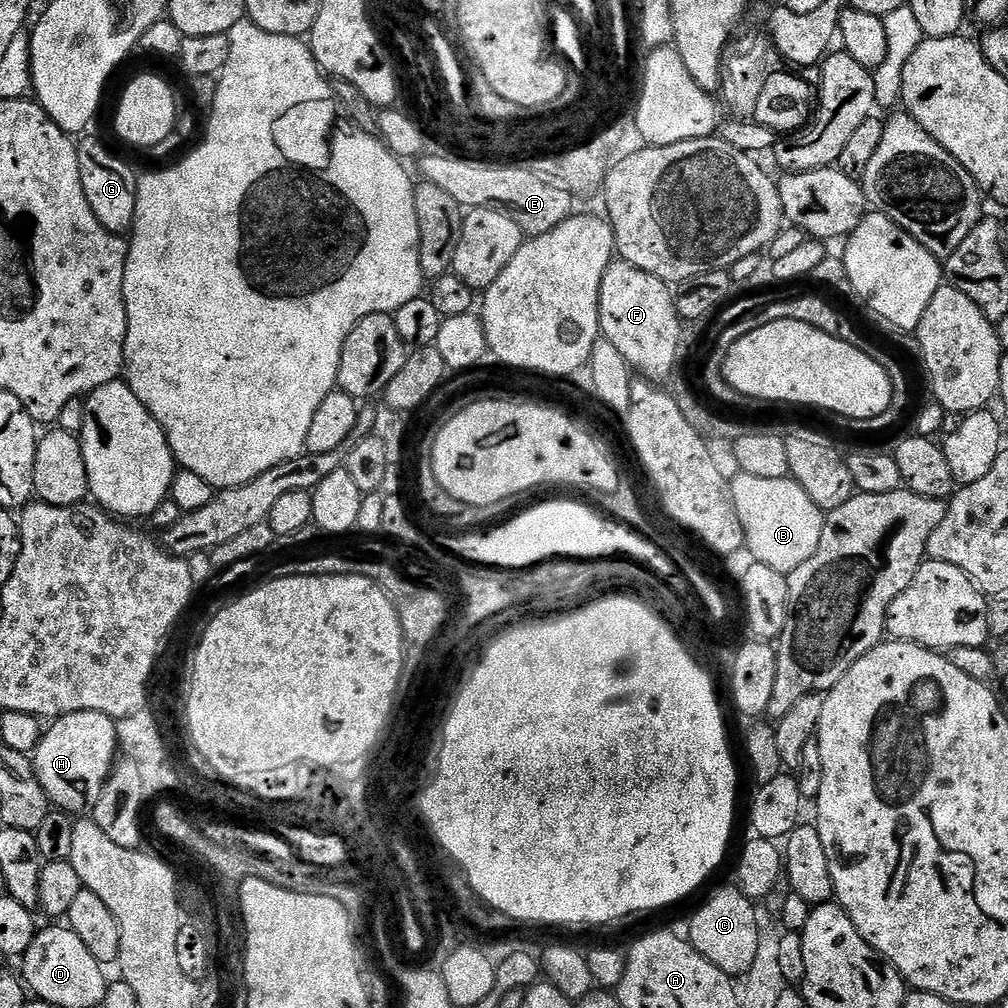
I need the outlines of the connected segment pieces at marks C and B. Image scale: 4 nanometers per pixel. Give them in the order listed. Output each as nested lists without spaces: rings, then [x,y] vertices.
[[[731,887],[714,893],[693,914],[692,921],[688,924],[688,932],[686,931],[686,939],[698,950],[698,954],[714,962],[718,970],[733,978],[744,978],[758,956],[758,927],[755,922],[757,905],[739,887]]]
[[[742,471],[730,480],[732,505],[740,519],[744,531],[747,551],[752,551],[751,559],[765,563],[774,570],[785,574],[798,570],[814,550],[818,550],[818,538],[822,538],[825,513],[791,478],[754,478],[754,474]]]

